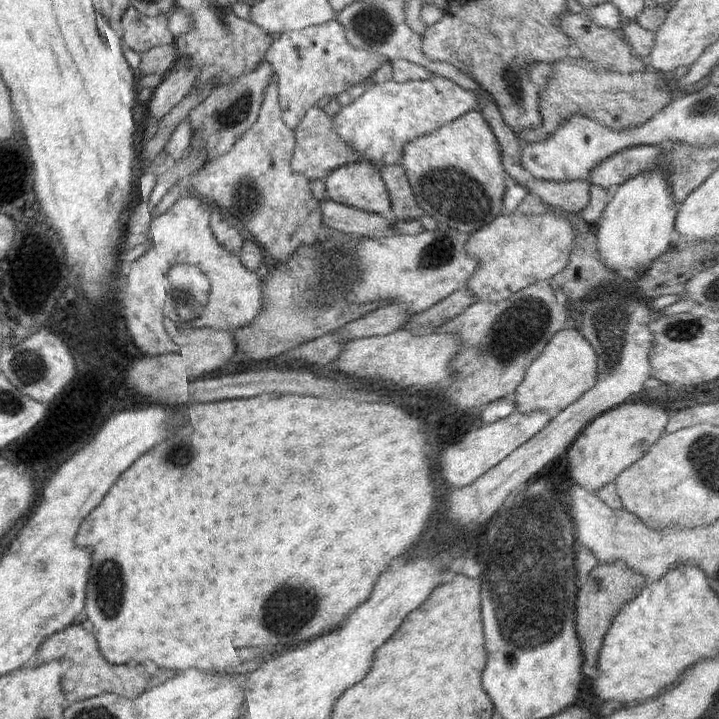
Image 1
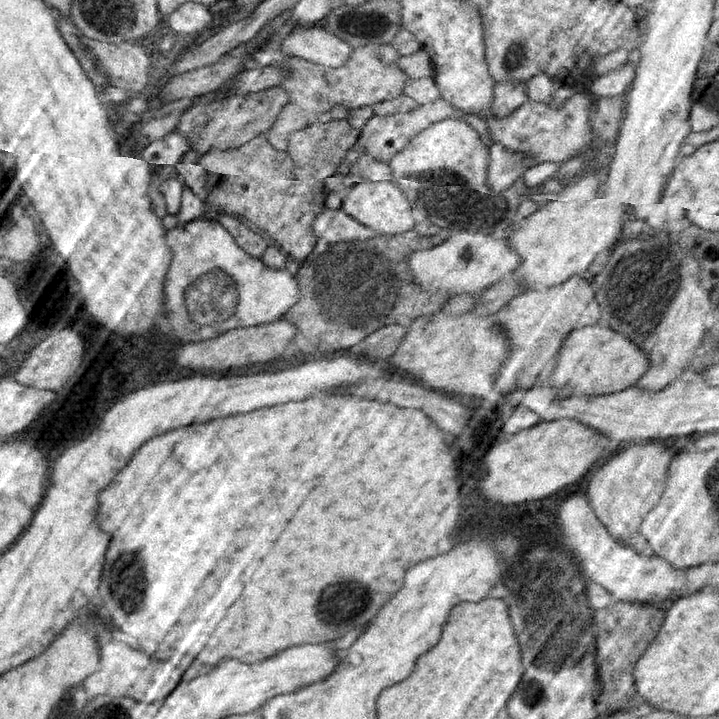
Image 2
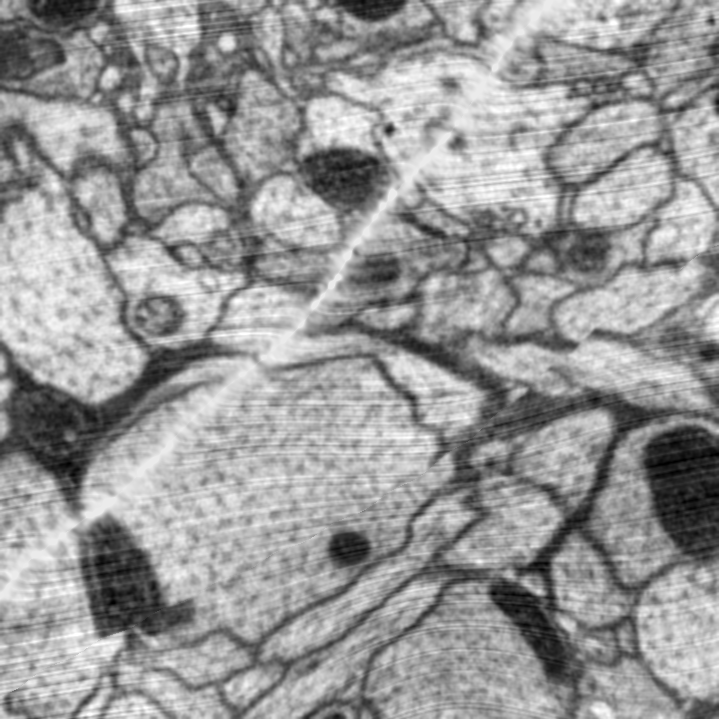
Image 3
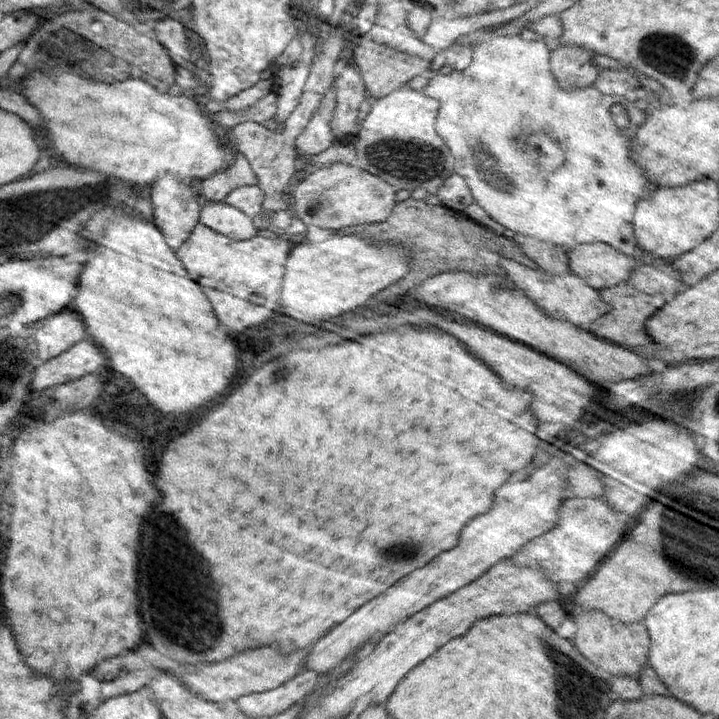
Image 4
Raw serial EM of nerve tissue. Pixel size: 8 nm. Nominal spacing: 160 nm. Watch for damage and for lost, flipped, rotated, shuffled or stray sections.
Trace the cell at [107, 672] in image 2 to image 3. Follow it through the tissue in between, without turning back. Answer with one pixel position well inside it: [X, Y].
[193, 709]

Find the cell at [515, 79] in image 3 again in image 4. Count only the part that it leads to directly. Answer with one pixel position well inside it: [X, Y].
[573, 66]

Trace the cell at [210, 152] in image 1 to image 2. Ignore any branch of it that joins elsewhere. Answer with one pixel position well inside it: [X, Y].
[225, 125]

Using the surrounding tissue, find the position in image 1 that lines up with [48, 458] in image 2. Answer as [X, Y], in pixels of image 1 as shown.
[54, 463]

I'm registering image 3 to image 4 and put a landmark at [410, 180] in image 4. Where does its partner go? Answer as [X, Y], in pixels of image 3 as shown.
[349, 194]

